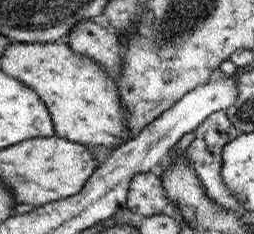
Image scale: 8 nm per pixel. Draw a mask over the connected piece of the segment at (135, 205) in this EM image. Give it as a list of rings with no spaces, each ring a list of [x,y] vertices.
[[[151,172],[136,174],[130,184],[126,206],[132,213],[138,212],[144,217],[169,213],[170,202],[160,177]]]

